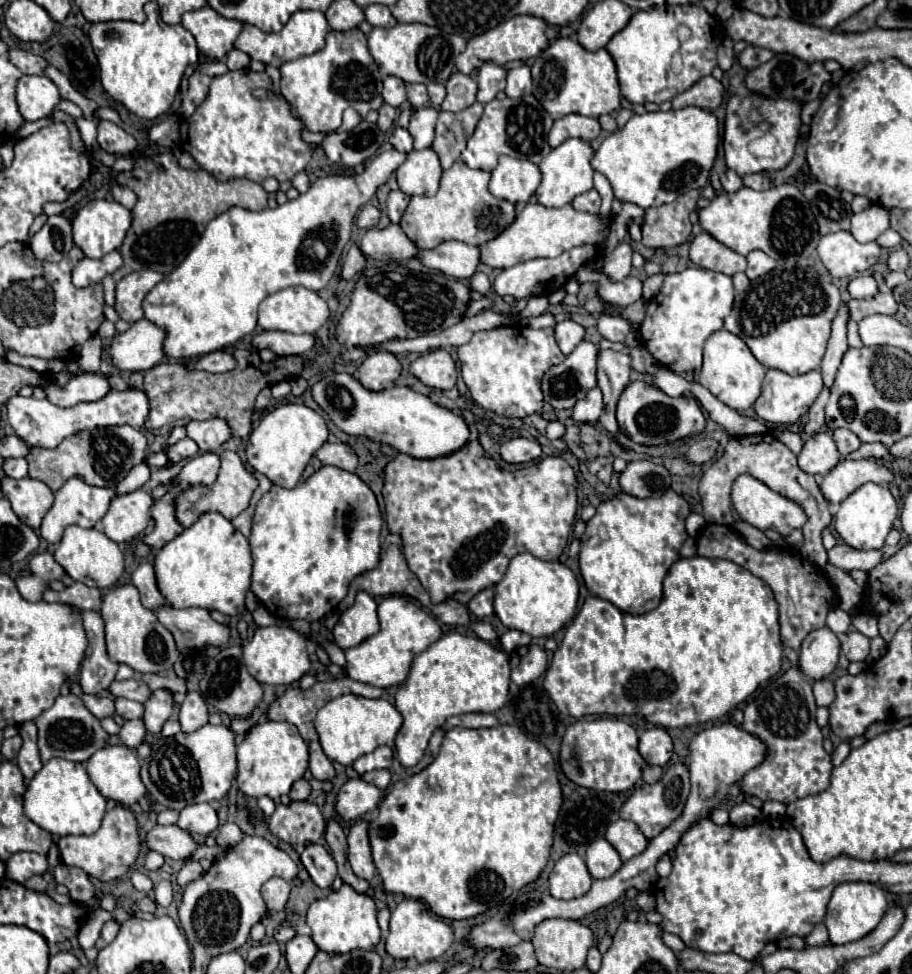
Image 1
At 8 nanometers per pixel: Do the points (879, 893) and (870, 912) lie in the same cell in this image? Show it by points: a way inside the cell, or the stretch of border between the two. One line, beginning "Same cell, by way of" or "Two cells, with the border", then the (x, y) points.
Same cell, by way of (877, 903)

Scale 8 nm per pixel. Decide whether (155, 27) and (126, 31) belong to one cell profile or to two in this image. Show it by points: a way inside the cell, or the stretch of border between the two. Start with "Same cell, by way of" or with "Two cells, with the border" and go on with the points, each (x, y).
Same cell, by way of (150, 40)

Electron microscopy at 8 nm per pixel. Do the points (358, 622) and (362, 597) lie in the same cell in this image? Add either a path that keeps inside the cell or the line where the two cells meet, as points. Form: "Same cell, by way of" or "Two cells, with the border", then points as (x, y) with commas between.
Same cell, by way of (370, 609)

